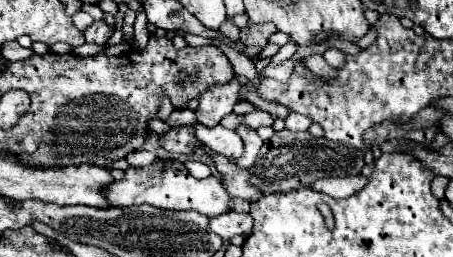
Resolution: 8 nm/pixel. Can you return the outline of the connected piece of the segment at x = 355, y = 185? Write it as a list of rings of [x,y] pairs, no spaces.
[[[362,174],[358,176],[348,176],[348,178],[330,178],[330,180],[316,180],[314,184],[310,184],[312,190],[316,192],[324,192],[332,198],[348,198],[354,192],[362,190],[366,184],[366,178]]]

